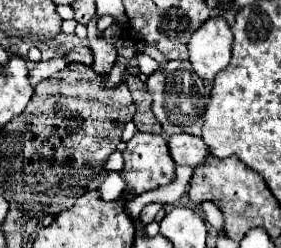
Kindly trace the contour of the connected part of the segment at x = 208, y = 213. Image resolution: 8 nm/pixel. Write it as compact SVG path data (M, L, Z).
M201 203L199 205L201 207L201 213L203 213L203 219L211 225L211 227L215 227L215 229L221 229L223 227L223 213L221 213L221 209L215 205L215 203Z

